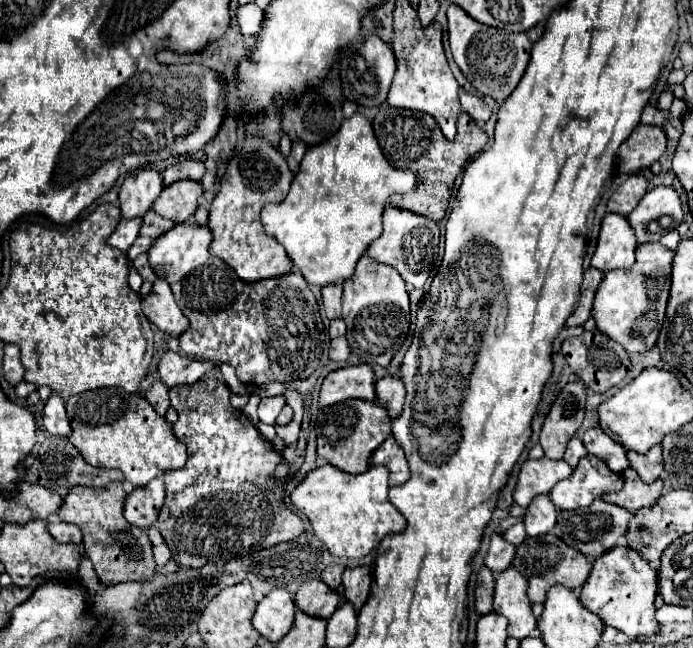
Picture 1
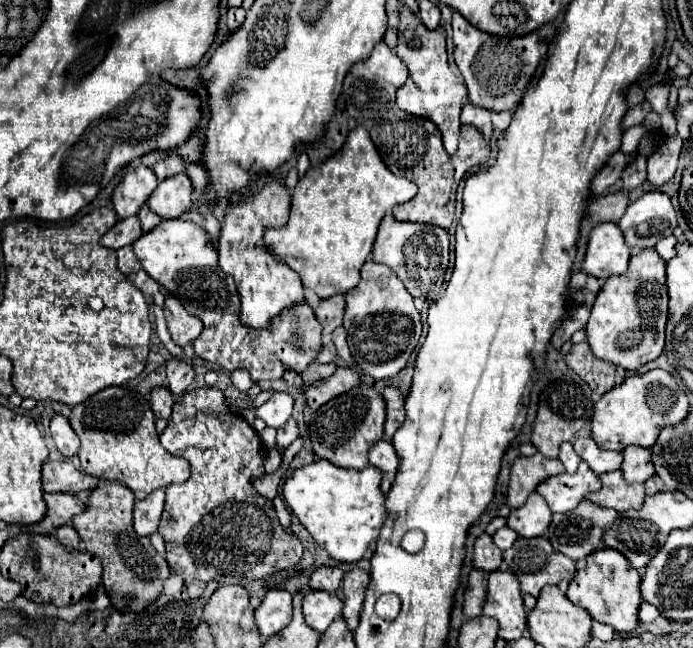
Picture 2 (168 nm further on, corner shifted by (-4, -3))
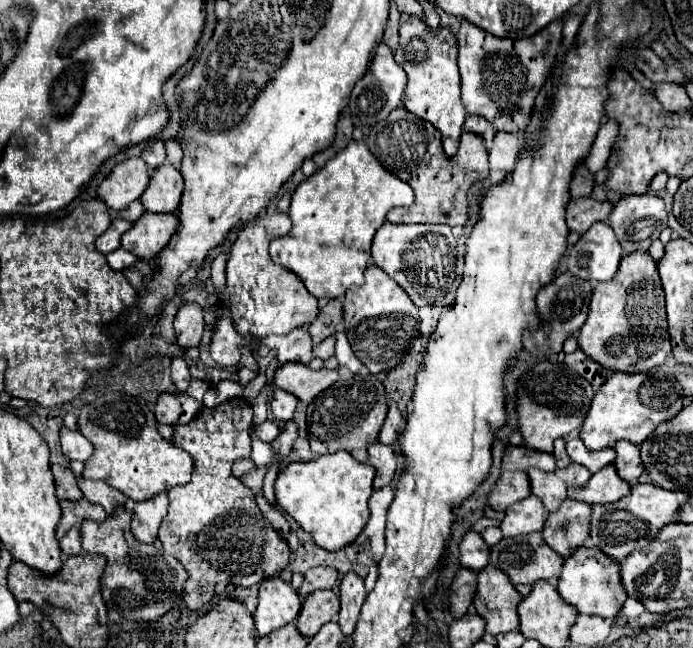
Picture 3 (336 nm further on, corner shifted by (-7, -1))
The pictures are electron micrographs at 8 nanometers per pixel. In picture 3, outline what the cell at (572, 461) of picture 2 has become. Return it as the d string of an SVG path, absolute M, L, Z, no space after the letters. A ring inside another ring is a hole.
M555 439L555 461L557 461L557 467L559 469L565 469L571 465L571 459L567 459L567 451L565 451L565 441L563 439Z

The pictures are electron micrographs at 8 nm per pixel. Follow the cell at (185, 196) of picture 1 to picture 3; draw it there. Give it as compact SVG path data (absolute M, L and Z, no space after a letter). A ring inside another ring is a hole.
M171 163L157 167L151 173L151 185L141 195L149 213L175 213L183 197L183 177Z

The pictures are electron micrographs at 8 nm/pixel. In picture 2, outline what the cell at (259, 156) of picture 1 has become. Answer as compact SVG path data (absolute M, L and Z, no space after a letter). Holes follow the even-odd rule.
M280 179L268 183L258 195L240 197L240 201L232 201L226 207L226 223L224 223L220 239L218 239L218 259L220 259L220 269L224 273L232 275L234 281L236 281L236 289L238 289L238 295L240 295L240 321L246 327L268 329L272 325L272 319L278 317L284 309L290 309L294 305L304 303L304 289L302 289L300 275L296 271L292 271L288 265L276 261L266 251L264 239L262 239L266 229L284 227L286 221L288 221L288 213L290 213L290 191L284 187L284 183Z

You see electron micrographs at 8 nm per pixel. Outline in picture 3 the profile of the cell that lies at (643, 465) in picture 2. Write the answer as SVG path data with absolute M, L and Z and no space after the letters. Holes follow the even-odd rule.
M619 441L613 447L617 451L617 459L615 459L615 467L621 479L625 479L627 483L635 483L641 473L645 471L643 463L641 463L641 455L639 455L639 447L627 441Z

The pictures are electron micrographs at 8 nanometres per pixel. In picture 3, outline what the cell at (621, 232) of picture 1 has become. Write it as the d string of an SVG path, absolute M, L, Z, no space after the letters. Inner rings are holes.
M595 223L569 251L569 273L585 281L609 281L619 271L623 249L607 223Z

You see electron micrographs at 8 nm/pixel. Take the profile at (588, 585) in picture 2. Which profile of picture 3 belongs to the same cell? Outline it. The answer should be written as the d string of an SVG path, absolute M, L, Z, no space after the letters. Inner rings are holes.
M579 547L569 559L565 559L557 591L567 603L575 605L579 613L599 615L603 619L617 619L627 601L627 591L623 591L619 579L619 563L609 555L603 555L597 547Z

